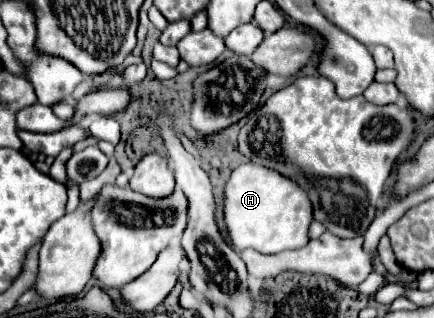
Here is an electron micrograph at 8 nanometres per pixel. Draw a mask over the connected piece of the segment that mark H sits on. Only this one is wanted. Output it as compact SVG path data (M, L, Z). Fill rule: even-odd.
M252 162L232 170L224 186L224 222L236 252L246 248L254 248L260 254L298 250L308 244L310 220L312 204L308 194L290 178Z

